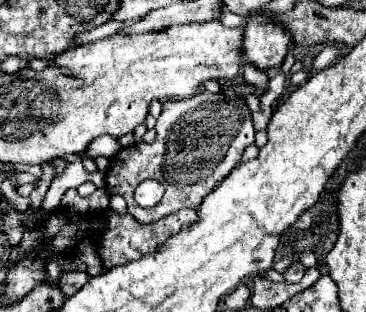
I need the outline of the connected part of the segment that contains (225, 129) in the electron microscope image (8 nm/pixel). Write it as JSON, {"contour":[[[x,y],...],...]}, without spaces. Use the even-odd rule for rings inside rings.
{"contour":[[[200,92],[188,100],[166,100],[156,120],[156,140],[152,144],[132,144],[112,156],[106,188],[126,200],[128,214],[140,224],[152,224],[180,208],[196,210],[204,196],[240,164],[244,148],[252,142],[252,114],[242,96],[228,98],[224,94]],[[146,178],[154,178],[166,188],[166,194],[154,208],[140,208],[134,200],[136,186]]]}

